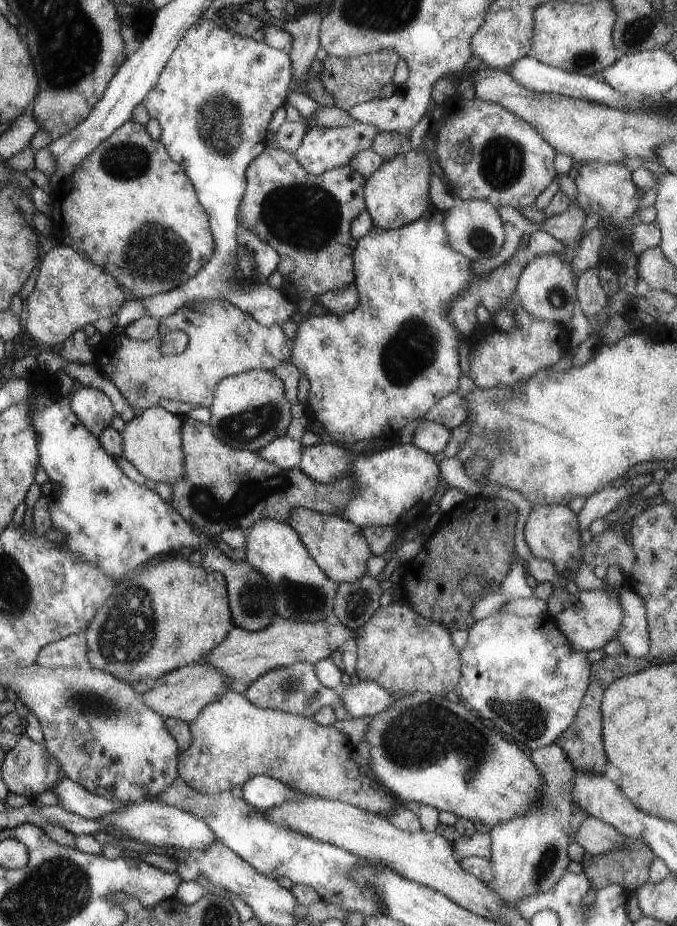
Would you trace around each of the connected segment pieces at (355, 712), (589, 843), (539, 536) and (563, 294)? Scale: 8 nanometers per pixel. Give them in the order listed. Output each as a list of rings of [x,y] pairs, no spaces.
[[[359,681],[353,686],[350,683],[340,685],[337,695],[341,702],[341,708],[353,718],[375,716],[395,702],[395,697],[377,686],[375,682]]]
[[[586,816],[582,820],[573,838],[585,850],[587,857],[601,856],[605,852],[617,850],[625,846],[627,840],[627,837],[623,837],[613,826],[592,816]]]
[[[532,505],[523,527],[523,537],[530,557],[549,560],[555,567],[557,575],[565,570],[577,570],[581,565],[582,542],[577,532],[577,518],[567,505]]]
[[[540,254],[521,269],[514,288],[515,302],[537,320],[551,320],[553,324],[568,325],[576,301],[574,272],[563,258],[557,258],[555,254],[552,256]]]

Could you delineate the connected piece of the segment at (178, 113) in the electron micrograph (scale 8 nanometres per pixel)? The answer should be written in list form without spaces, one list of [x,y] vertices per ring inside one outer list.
[[[199,17],[183,34],[153,88],[144,96],[143,106],[150,118],[159,124],[158,141],[168,157],[184,169],[196,199],[207,213],[215,248],[211,258],[183,284],[167,293],[121,305],[111,333],[123,333],[123,326],[143,315],[157,319],[169,316],[195,298],[229,302],[263,326],[281,325],[297,311],[295,304],[284,298],[278,289],[268,287],[266,282],[253,286],[231,282],[245,169],[265,148],[269,119],[286,103],[285,94],[290,83],[288,51],[273,50],[264,42],[238,35],[213,17],[208,20]]]

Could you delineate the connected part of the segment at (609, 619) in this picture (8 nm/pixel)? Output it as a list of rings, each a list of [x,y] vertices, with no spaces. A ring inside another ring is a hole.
[[[587,590],[579,591],[577,602],[568,608],[563,608],[553,617],[553,621],[573,650],[587,653],[590,650],[603,648],[609,640],[613,639],[617,630],[621,628],[622,618],[623,614],[616,594],[607,593],[605,590]]]

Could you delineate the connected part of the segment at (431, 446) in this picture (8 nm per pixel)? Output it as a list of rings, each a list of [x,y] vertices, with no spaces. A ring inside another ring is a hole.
[[[420,420],[411,436],[410,443],[429,454],[437,454],[449,442],[451,429],[429,420]]]

